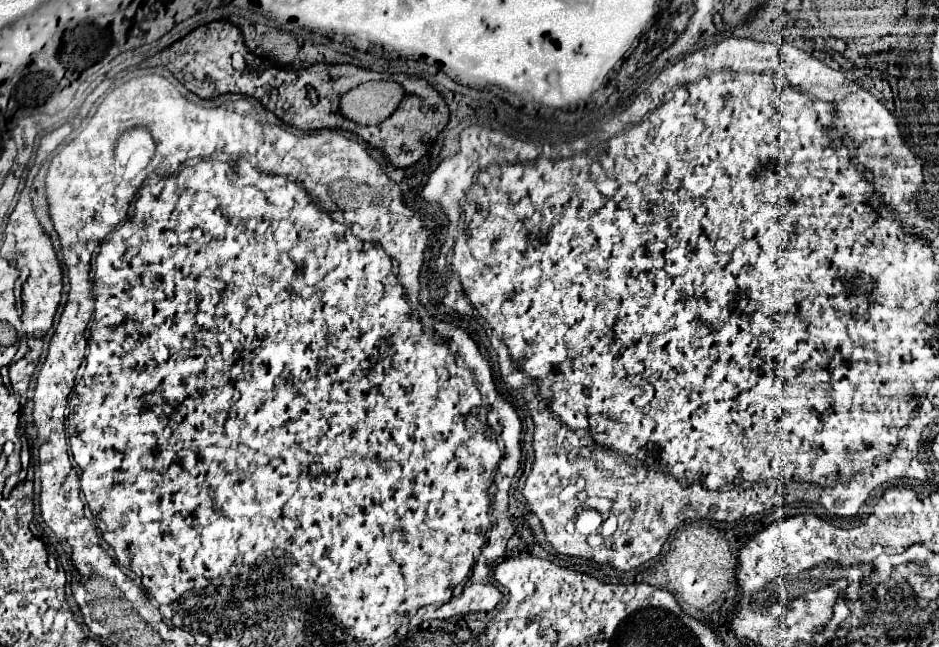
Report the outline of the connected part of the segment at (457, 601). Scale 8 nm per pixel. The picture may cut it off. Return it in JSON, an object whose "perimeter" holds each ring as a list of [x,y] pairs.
{"perimeter":[[[468,579],[464,583],[462,593],[452,599],[448,605],[448,617],[464,615],[464,613],[476,613],[476,611],[492,611],[502,599],[502,593],[492,585],[490,581],[482,583],[476,579]]]}

